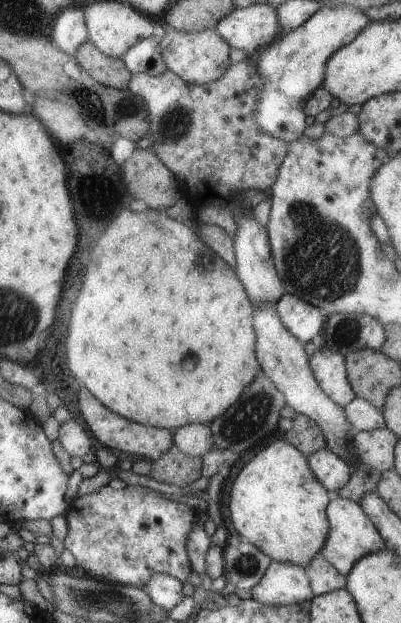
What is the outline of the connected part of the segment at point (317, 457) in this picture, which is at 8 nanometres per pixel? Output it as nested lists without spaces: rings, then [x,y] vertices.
[[[329,448],[311,454],[308,462],[313,475],[332,496],[336,496],[347,485],[352,472],[351,465],[337,457]]]

